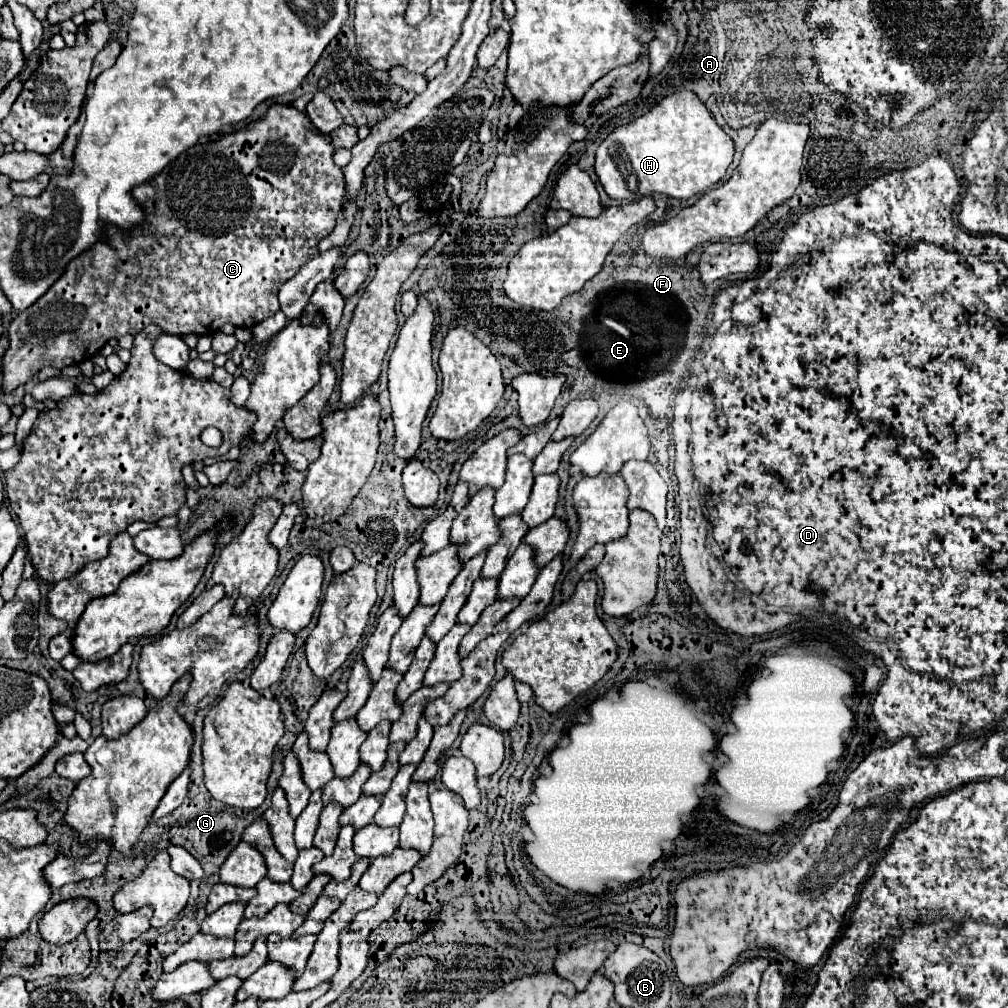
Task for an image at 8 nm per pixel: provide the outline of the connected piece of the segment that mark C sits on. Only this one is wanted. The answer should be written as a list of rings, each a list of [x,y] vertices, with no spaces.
[[[272,104],[266,112],[264,118],[260,118],[254,124],[246,124],[238,128],[232,134],[224,134],[218,140],[208,140],[208,142],[198,142],[196,146],[184,150],[174,162],[170,162],[162,172],[158,172],[154,178],[150,178],[144,184],[138,184],[132,188],[134,200],[140,204],[144,210],[144,222],[138,226],[132,226],[128,230],[118,230],[118,226],[102,226],[102,236],[94,246],[84,250],[78,258],[74,258],[64,274],[58,278],[58,282],[38,300],[34,306],[30,306],[26,312],[20,312],[10,328],[8,328],[8,338],[10,346],[4,354],[4,392],[12,392],[20,384],[28,382],[38,374],[40,368],[44,366],[54,366],[62,370],[64,366],[74,366],[82,360],[90,360],[94,354],[100,352],[100,348],[110,340],[110,338],[120,338],[124,334],[136,336],[142,332],[148,324],[160,326],[166,334],[174,336],[184,336],[184,334],[196,334],[196,336],[214,336],[220,326],[224,324],[234,324],[238,328],[250,328],[274,312],[280,310],[278,306],[278,286],[292,278],[310,258],[318,256],[318,242],[326,238],[336,222],[338,222],[338,210],[342,208],[344,200],[344,182],[342,182],[342,170],[334,164],[334,146],[330,136],[318,132],[310,118],[304,112],[298,112],[294,106],[284,106],[284,104]]]

